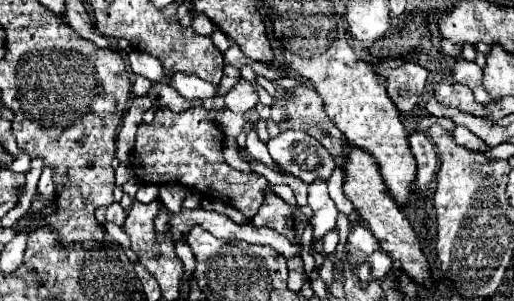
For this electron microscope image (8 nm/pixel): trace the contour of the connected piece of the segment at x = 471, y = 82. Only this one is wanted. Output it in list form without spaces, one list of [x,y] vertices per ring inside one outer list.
[[[462,61],[462,63],[454,63],[450,67],[454,79],[458,83],[464,83],[468,85],[472,91],[474,91],[474,97],[482,103],[482,105],[492,105],[494,99],[482,89],[482,69],[476,65],[476,63],[468,63],[468,61]]]

